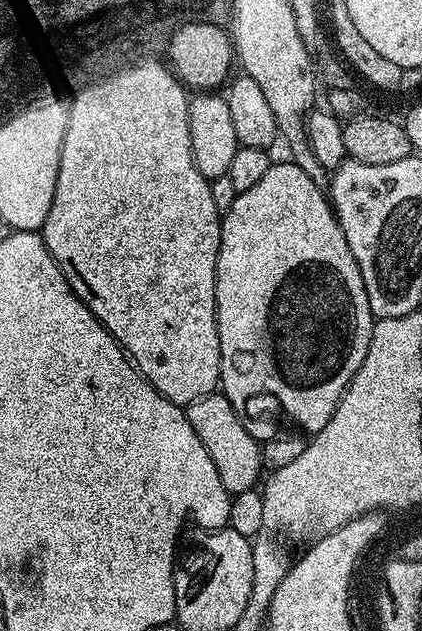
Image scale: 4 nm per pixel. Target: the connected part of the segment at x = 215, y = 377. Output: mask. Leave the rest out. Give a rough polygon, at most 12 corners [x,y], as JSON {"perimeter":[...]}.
{"perimeter":[[166,65],[72,103],[40,230],[173,405],[222,375],[222,217]]}

